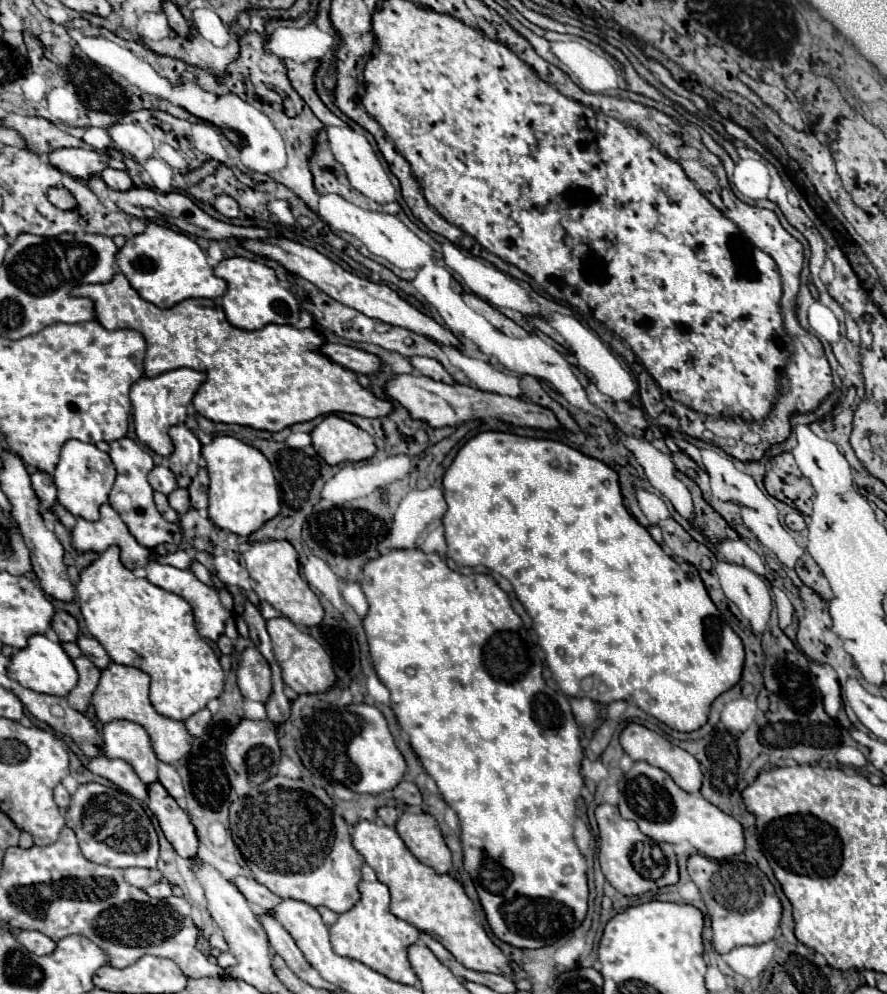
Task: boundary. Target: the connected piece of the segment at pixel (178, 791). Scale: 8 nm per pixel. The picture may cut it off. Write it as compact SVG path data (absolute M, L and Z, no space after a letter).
M160 762L160 764L158 764L158 780L160 780L160 784L168 790L168 794L170 794L174 800L184 798L182 780L180 780L180 776L178 776L178 772L176 772L174 766Z

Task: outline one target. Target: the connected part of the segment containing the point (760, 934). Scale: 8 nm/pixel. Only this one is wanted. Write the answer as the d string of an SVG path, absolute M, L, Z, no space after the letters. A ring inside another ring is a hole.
M694 854L688 858L688 874L700 888L708 914L712 918L712 942L716 952L726 954L736 946L762 944L776 936L782 904L774 892L772 882L760 868L746 862L718 862L702 854Z

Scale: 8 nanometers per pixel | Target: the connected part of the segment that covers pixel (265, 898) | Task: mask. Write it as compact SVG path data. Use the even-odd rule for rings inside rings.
M238 876L238 878L236 878L236 886L238 886L238 890L246 896L246 900L248 900L248 902L252 902L252 904L256 904L256 906L264 908L264 910L276 908L276 906L282 902L282 898L280 898L280 896L272 894L266 886L258 884L254 878Z

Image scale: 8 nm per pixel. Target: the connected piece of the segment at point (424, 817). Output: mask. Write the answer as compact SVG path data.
M404 812L396 822L396 832L422 864L432 866L438 874L452 870L450 850L432 814Z

